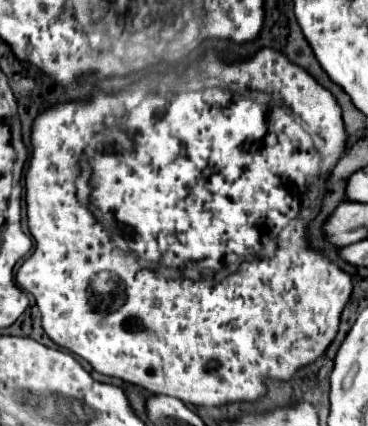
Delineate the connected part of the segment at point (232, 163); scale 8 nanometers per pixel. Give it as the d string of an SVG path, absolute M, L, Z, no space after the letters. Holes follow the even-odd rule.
M262 47L254 57L246 57L242 61L232 61L232 63L222 59L218 51L208 49L194 63L179 71L178 76L176 71L142 76L127 89L111 93L110 95L101 91L98 86L94 86L91 99L76 99L76 101L68 101L68 103L54 103L46 111L38 113L38 117L32 123L32 135L30 135L32 153L30 165L28 165L24 176L28 229L30 229L30 235L34 237L34 241L36 241L36 249L22 263L22 267L18 269L16 283L20 287L24 287L24 291L34 293L36 305L38 305L40 315L42 315L42 327L44 327L46 335L56 345L60 345L60 347L80 355L82 359L86 359L102 375L118 377L122 381L140 385L140 387L148 389L150 393L170 395L170 397L176 397L176 399L180 399L184 403L214 405L214 407L240 403L240 401L256 401L256 399L260 399L260 397L264 397L268 393L266 379L290 381L290 379L296 377L296 373L302 367L308 367L310 363L316 363L326 353L328 345L334 341L334 337L338 333L340 315L342 315L342 311L344 311L344 307L350 301L350 295L352 295L352 279L350 279L350 275L346 275L346 271L342 271L334 261L330 261L324 251L312 249L310 245L306 249L306 239L290 239L286 249L276 251L272 259L244 261L244 257L260 255L262 249L272 239L276 239L282 233L284 227L288 227L292 221L296 221L300 217L304 207L310 207L310 199L304 195L306 189L312 187L314 181L320 175L321 177L329 175L338 160L344 155L344 151L346 151L348 131L346 131L346 125L344 125L344 119L342 119L342 109L338 107L334 95L326 87L322 87L308 71L300 71L300 69L302 67L290 63L290 59L282 51L272 49L272 47ZM239 89L246 89L246 91L239 95ZM264 89L270 91L272 95L265 92ZM108 122L118 122L114 147L102 147L102 145L96 147L96 155L90 159L92 175L88 179L88 185L90 185L90 205L94 209L98 209L104 215L104 219L106 219L106 227L102 227L102 225L96 223L96 219L92 219L94 215L88 209L84 209L80 205L80 201L76 199L74 179L81 174L81 162L84 160L88 145L94 145L94 135L99 135ZM118 229L120 231L128 231L130 253L122 251L116 243L110 241L108 231L118 231ZM138 259L142 259L148 265L150 263L156 263L156 265L150 265L154 269L140 267ZM190 261L194 261L196 269L204 275L198 281L192 282L186 278L166 279L166 277L162 277L162 273L158 269L158 267L164 267L164 269L180 271L180 269L184 269L184 263L190 263ZM224 261L230 261L230 263L232 261L236 261L236 263L242 261L242 263L240 263L240 267L236 271L225 277L221 283L215 286L206 284L206 278L213 278L214 276L212 275L222 267ZM102 271L116 273L122 279L122 287L124 287L124 305L122 307L108 309L108 307L94 307L92 305L90 283Z

